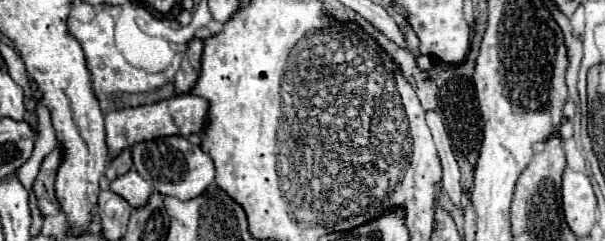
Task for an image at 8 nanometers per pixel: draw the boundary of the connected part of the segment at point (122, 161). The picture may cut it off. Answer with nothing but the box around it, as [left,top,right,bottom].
[106,150,132,180]

